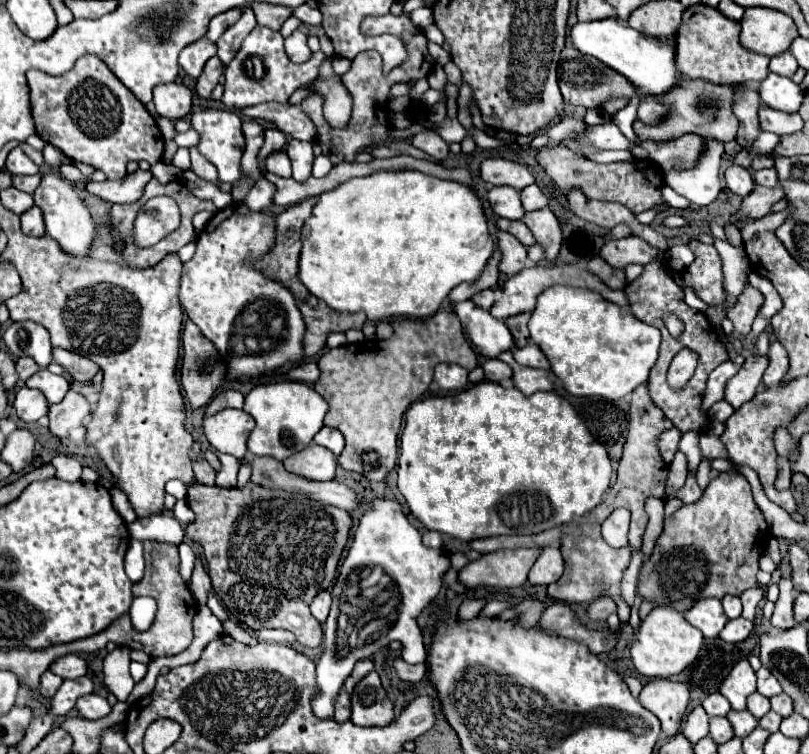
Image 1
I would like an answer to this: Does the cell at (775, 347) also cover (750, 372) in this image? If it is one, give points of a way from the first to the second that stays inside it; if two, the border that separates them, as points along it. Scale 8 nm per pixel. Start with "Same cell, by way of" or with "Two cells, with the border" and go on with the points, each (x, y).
Two cells, with the border (762, 388), (763, 375), (766, 373), (766, 370), (770, 365), (770, 357), (767, 355)

